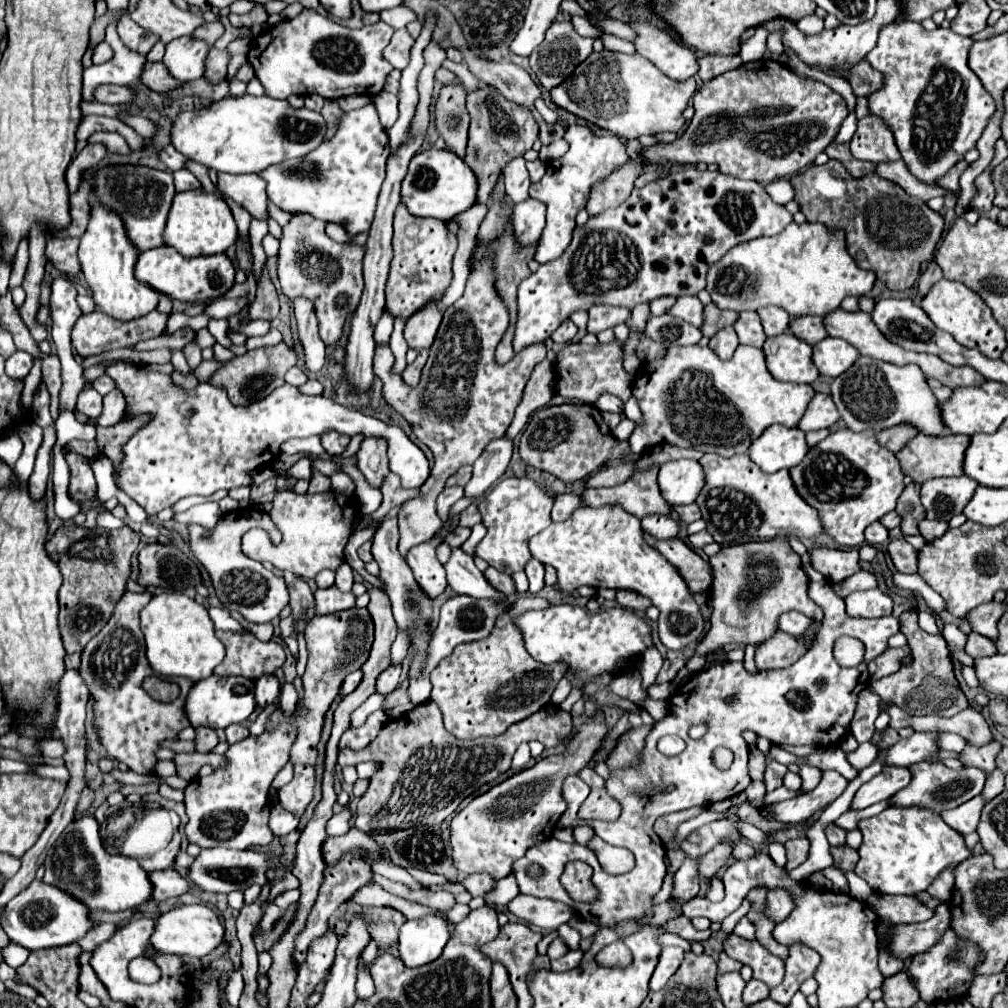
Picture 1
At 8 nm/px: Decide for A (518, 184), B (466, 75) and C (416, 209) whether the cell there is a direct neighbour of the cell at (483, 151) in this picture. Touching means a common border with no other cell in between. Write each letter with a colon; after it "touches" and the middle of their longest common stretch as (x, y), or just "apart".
A: touches (508, 162)
B: touches (476, 90)
C: touches (475, 176)

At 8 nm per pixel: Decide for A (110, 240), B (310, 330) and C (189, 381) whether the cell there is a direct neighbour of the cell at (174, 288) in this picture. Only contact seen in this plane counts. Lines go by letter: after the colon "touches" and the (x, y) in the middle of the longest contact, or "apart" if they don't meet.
A: touches (139, 281)
B: apart
C: apart

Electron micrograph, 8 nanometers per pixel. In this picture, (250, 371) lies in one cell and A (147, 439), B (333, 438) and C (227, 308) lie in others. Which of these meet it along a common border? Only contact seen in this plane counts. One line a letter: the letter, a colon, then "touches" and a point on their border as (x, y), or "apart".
A: touches (242, 404)
B: apart
C: apart

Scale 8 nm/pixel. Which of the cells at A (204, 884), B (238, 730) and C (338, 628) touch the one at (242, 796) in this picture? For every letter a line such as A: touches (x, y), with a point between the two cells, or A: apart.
A: touches (230, 848)
B: touches (239, 739)
C: touches (296, 734)

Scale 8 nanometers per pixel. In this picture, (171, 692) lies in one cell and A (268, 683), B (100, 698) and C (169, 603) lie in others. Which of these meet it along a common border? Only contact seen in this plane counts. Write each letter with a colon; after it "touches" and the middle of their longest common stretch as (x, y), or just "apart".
A: apart
B: touches (157, 699)
C: touches (161, 676)

